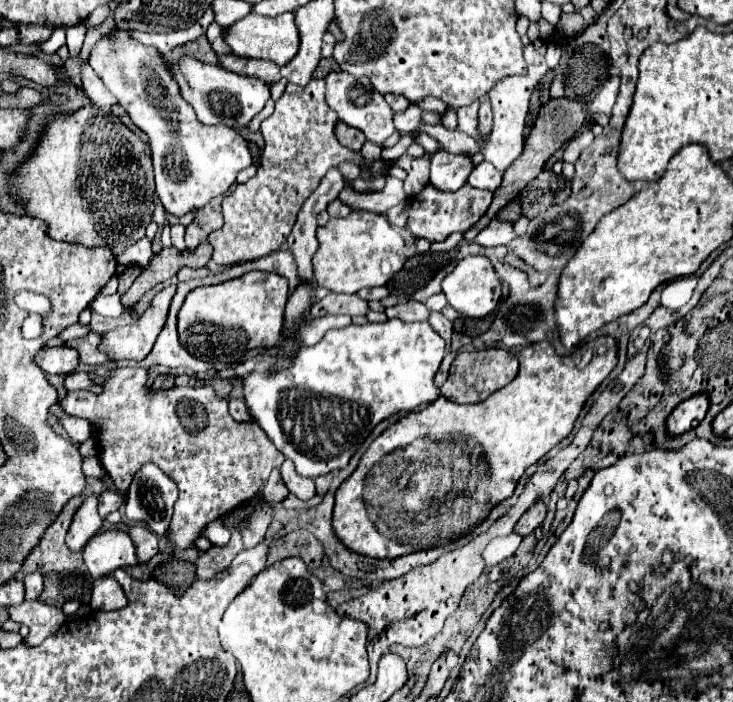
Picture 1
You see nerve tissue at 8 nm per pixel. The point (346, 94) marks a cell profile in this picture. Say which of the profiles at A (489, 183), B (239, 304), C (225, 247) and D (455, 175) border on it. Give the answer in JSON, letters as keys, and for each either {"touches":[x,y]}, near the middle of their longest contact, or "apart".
{"A":"apart","B":"apart","C":{"touches":[327,103]},"D":"apart"}

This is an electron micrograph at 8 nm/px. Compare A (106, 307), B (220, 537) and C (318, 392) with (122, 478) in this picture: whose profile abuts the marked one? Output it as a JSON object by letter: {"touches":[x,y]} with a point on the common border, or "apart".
{"A":"apart","B":{"touches":[208,523]},"C":{"touches":[269,439]}}

